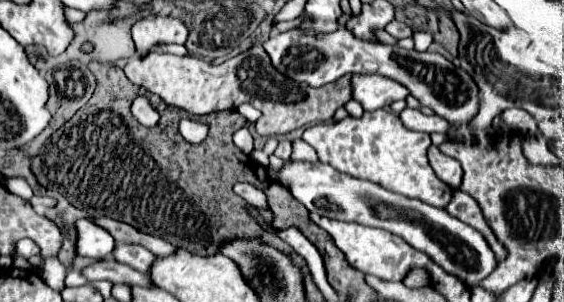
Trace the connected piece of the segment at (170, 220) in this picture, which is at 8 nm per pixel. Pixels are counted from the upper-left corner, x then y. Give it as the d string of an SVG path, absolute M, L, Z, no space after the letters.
M89 62L89 70L97 78L93 98L65 122L33 158L33 174L41 186L63 194L73 206L89 212L93 218L107 216L127 222L145 234L165 236L173 246L199 256L215 256L229 240L259 238L263 244L287 254L293 264L301 268L303 276L309 274L305 260L293 252L275 230L265 230L249 214L247 208L251 206L233 192L235 182L249 182L261 190L267 190L271 184L267 168L255 164L253 158L243 154L231 140L233 132L247 122L237 110L201 116L201 122L209 126L203 144L191 146L179 134L177 150L179 120L195 120L197 116L151 96L161 120L157 128L143 128L131 116L129 106L135 96L147 92L131 84L117 66Z

